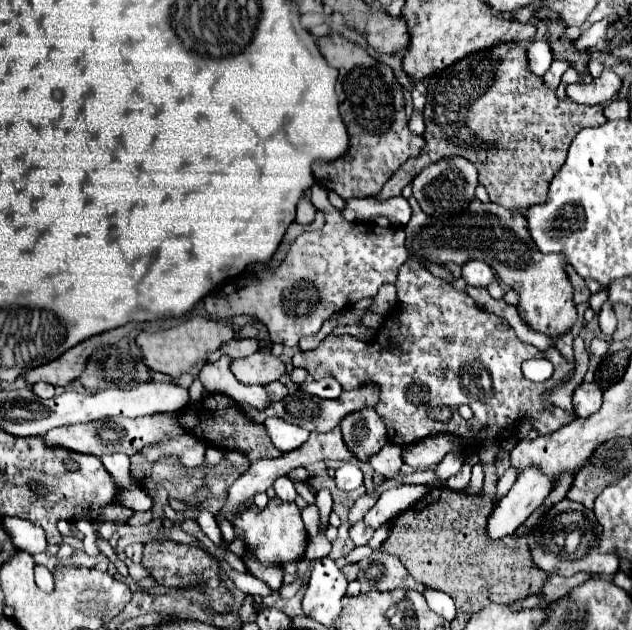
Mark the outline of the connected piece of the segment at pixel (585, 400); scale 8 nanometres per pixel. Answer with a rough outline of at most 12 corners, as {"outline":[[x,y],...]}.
{"outline":[[581,383],[573,391],[579,417],[597,413],[603,389]]}

